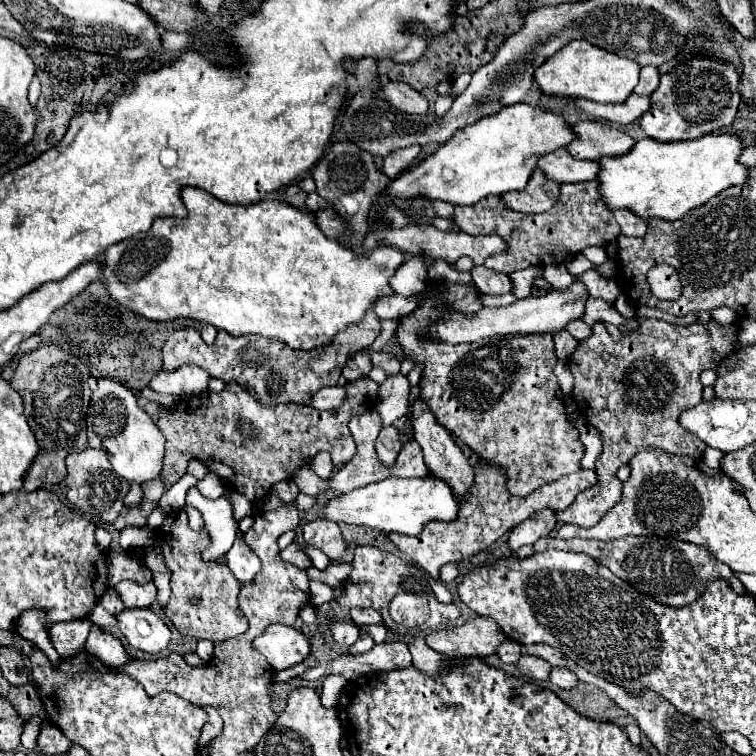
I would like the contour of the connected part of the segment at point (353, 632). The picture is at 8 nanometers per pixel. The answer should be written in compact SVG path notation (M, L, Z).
M333 623L331 633L339 645L351 647L359 639L359 629L353 623Z

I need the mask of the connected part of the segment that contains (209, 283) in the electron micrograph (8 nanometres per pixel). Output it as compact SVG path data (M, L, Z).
M183 189L181 191L183 203L189 211L189 215L185 219L155 219L153 227L147 235L135 237L135 239L127 239L121 243L115 243L107 249L105 253L105 269L103 269L103 281L107 285L107 291L111 293L111 297L115 301L119 301L121 305L133 309L135 313L151 319L151 321L173 321L177 317L187 317L187 319L195 319L201 323L209 323L217 329L225 329L227 333L239 337L239 335L263 335L263 337L275 337L285 341L287 345L291 345L293 349L305 349L311 351L317 345L327 345L333 341L333 337L339 331L345 331L349 325L355 325L359 321L363 321L367 309L371 309L377 301L377 297L381 295L395 295L395 291L389 285L389 279L395 275L395 271L401 267L401 263L405 261L405 253L399 253L395 249L389 247L379 247L373 249L369 253L355 253L351 247L341 245L337 239L329 239L317 225L315 221L315 213L309 209L297 209L285 201L277 201L277 199L263 199L255 205L243 207L243 205L227 205L223 201L217 201L213 195L205 193L203 189Z

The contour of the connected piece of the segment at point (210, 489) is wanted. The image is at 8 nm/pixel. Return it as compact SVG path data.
M209 472L197 483L196 488L199 489L200 493L209 493L209 499L216 499L227 491L228 485L215 473Z

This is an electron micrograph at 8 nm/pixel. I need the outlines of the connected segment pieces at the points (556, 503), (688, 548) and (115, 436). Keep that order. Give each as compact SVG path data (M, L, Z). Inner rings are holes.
M481 465L475 467L475 485L469 491L465 499L459 499L459 517L453 523L443 523L443 521L431 521L423 529L423 533L415 537L407 535L397 535L391 533L391 541L415 563L419 563L435 581L439 581L439 571L447 563L459 563L483 549L487 549L491 543L495 543L501 535L511 531L515 525L519 525L523 519L531 517L535 511L543 507L553 507L557 511L567 509L577 493L593 487L597 483L597 475L593 469L579 469L579 473L563 477L563 481L553 481L533 495L527 497L513 497L503 481L503 473L499 469Z
M543 537L535 545L535 551L541 553L545 549L563 549L563 551L579 551L593 557L599 565L613 571L619 579L633 585L643 595L651 597L653 601L667 605L667 607L687 607L695 603L697 597L705 591L707 583L713 583L717 579L723 579L729 583L729 587L743 595L747 593L743 583L737 579L737 575L727 569L727 565L715 561L707 549L701 549L699 545L683 543L683 541L657 541L649 537L621 537L615 541L585 541L585 539L555 539L555 537Z
M107 377L97 379L85 415L85 423L87 423L89 447L105 449L109 453L109 461L115 473L119 473L123 479L133 483L143 483L147 479L159 477L165 437L161 435L151 415L139 407L137 395L135 391L131 391L131 387Z

